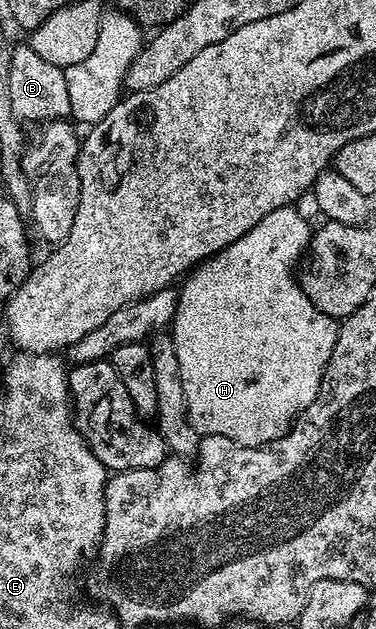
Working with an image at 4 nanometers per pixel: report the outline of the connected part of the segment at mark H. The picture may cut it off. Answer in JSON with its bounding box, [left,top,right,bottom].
[170,206,340,448]

